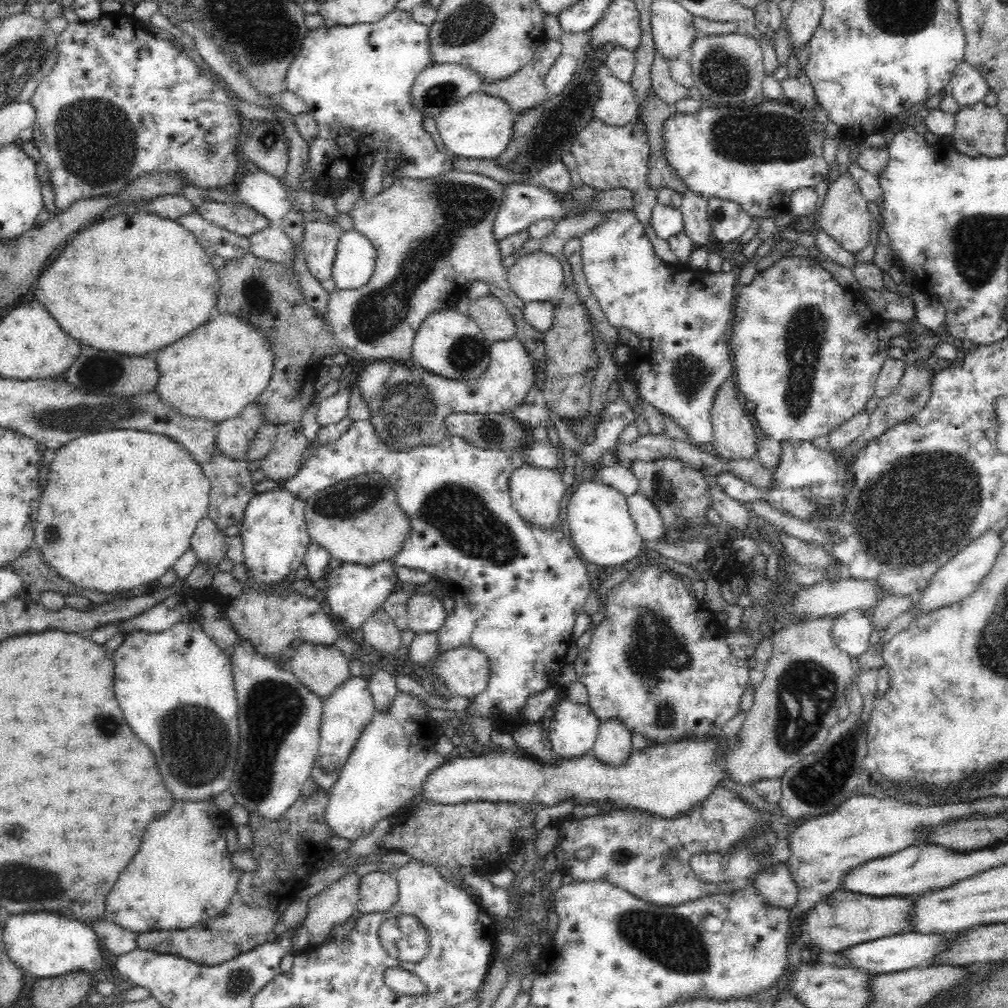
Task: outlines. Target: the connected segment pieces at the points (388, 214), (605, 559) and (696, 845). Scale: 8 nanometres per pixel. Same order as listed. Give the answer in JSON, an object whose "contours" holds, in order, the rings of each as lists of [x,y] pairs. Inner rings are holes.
{"contours":[[[[446,172],[436,179],[416,181],[412,179],[397,180],[396,184],[382,192],[372,204],[362,206],[358,202],[348,215],[355,222],[355,230],[368,238],[377,251],[377,260],[373,274],[366,286],[356,290],[342,290],[337,286],[328,293],[327,319],[333,335],[341,346],[341,352],[348,357],[395,358],[406,360],[411,355],[411,348],[416,331],[424,318],[432,312],[446,310],[453,305],[458,296],[466,293],[466,287],[474,281],[482,281],[489,285],[489,292],[498,297],[515,319],[515,337],[524,345],[528,356],[535,362],[532,384],[524,397],[522,406],[535,405],[535,397],[541,392],[538,377],[542,374],[542,362],[545,360],[543,333],[531,329],[524,324],[522,315],[524,301],[521,301],[510,288],[507,272],[500,264],[502,255],[498,243],[494,242],[492,229],[501,206],[507,200],[507,188],[480,174],[466,172]]],[[[596,479],[579,481],[578,488],[568,499],[566,524],[584,562],[616,568],[634,557],[641,556],[643,542],[637,533],[635,522],[629,515],[625,496],[611,487],[602,485]]],[[[716,787],[704,798],[699,805],[692,805],[686,813],[676,818],[667,819],[648,812],[640,812],[640,809],[610,809],[602,813],[583,818],[565,816],[555,821],[557,832],[557,847],[563,854],[563,873],[570,873],[572,878],[580,882],[610,882],[636,895],[636,898],[655,904],[656,906],[678,906],[682,902],[695,901],[696,899],[710,895],[728,894],[734,888],[728,882],[705,883],[700,880],[692,870],[690,860],[694,856],[703,856],[705,853],[727,853],[732,845],[738,845],[746,840],[760,825],[762,821],[760,813],[752,810],[752,807],[744,803],[735,794],[727,789]],[[594,846],[597,852],[589,861],[580,861],[576,858],[576,852]]]]}

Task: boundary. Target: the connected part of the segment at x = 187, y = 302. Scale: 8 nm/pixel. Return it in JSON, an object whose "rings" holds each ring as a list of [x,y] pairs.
{"rings":[[[140,213],[132,214],[111,214],[108,217],[104,217],[98,223],[94,223],[92,226],[83,229],[84,232],[80,236],[74,236],[76,238],[48,268],[44,269],[41,276],[34,284],[31,297],[40,302],[40,305],[44,307],[46,311],[52,316],[52,319],[56,318],[56,322],[60,324],[60,328],[76,338],[80,344],[86,344],[86,346],[92,346],[96,350],[104,350],[104,352],[115,352],[116,354],[136,354],[136,356],[144,356],[148,352],[158,352],[162,350],[164,346],[172,346],[172,342],[178,342],[180,338],[188,336],[190,332],[204,326],[204,322],[208,322],[208,316],[210,312],[215,311],[217,306],[218,292],[221,287],[218,275],[212,267],[210,257],[206,254],[205,249],[198,243],[198,240],[188,230],[185,230],[183,226],[180,226],[175,219],[160,218],[156,215],[146,215]]]}

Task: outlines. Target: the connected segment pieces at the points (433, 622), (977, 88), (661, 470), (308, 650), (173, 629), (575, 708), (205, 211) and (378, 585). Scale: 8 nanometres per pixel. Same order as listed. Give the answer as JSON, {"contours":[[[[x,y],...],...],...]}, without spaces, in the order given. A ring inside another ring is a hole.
{"contours":[[[[431,593],[416,594],[407,602],[409,628],[415,634],[436,632],[447,617],[444,603]]],[[[960,62],[954,69],[948,86],[952,87],[954,97],[961,107],[982,101],[989,92],[984,77],[965,62]]],[[[662,458],[651,462],[634,462],[631,466],[633,475],[638,479],[638,494],[648,496],[656,507],[663,527],[672,530],[676,522],[684,526],[706,526],[706,512],[714,504],[707,492],[707,478],[700,471],[681,462],[678,458]]],[[[303,643],[294,650],[291,672],[318,698],[326,700],[355,675],[354,664],[333,646]]],[[[196,620],[175,622],[170,628],[159,633],[148,633],[144,632],[144,630],[134,629],[124,635],[122,643],[113,652],[112,660],[116,664],[113,671],[115,674],[114,692],[116,692],[116,698],[118,698],[120,706],[122,706],[122,710],[124,710],[124,716],[126,716],[130,728],[134,730],[136,738],[140,738],[140,742],[144,742],[154,752],[154,758],[156,758],[160,774],[162,774],[162,778],[166,782],[166,788],[174,794],[174,798],[186,802],[198,802],[202,799],[212,799],[221,792],[226,791],[233,780],[240,746],[239,709],[233,665],[229,654],[218,647],[216,641],[204,631],[203,626]]],[[[559,684],[555,687],[562,702],[550,724],[548,745],[554,754],[565,759],[591,754],[599,735],[600,721],[592,714],[588,704],[571,702]]],[[[198,201],[194,213],[218,228],[248,238],[268,226],[267,218],[262,218],[242,201],[238,204]]],[[[388,560],[371,565],[342,563],[325,576],[327,589],[321,598],[330,604],[330,613],[335,619],[339,618],[347,628],[356,630],[372,612],[383,608],[384,602],[401,587],[394,568]]]]}

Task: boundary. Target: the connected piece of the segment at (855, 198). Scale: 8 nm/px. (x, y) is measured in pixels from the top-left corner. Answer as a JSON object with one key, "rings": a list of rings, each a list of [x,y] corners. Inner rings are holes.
{"rings":[[[849,171],[839,176],[829,186],[829,192],[821,211],[823,232],[826,232],[826,235],[830,236],[842,249],[856,255],[870,245],[873,220],[867,208],[867,201],[863,198],[860,189],[858,189],[858,184]]]}

